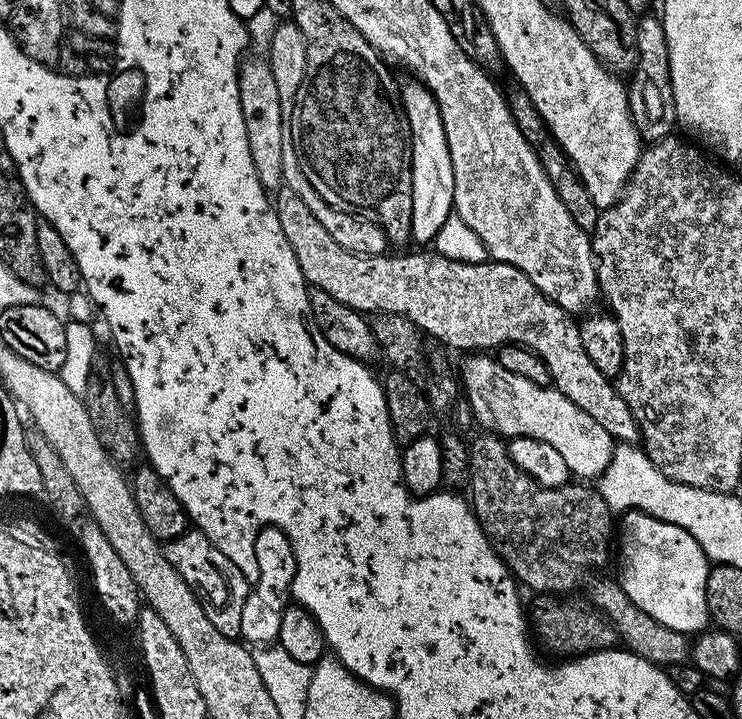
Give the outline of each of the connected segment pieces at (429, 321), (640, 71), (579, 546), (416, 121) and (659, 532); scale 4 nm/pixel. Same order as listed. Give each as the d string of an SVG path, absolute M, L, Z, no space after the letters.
M287 186L275 189L274 207L282 234L286 234L286 242L290 242L290 250L294 250L294 258L298 258L298 266L311 287L326 290L326 294L338 298L338 302L346 302L346 306L365 314L402 314L410 318L410 322L414 322L421 333L430 338L433 336L437 345L448 350L461 348L461 353L472 354L477 350L495 350L504 344L529 348L531 352L540 355L542 362L546 362L552 375L552 384L557 390L566 394L566 398L570 398L578 410L586 410L586 414L590 414L590 418L594 418L594 422L598 422L598 426L602 426L602 430L606 430L613 441L634 445L641 443L640 427L630 406L626 406L621 396L616 395L613 381L604 376L602 370L595 368L594 362L590 362L582 346L579 323L562 306L546 298L546 294L542 294L542 290L538 290L538 286L534 286L534 282L530 282L522 270L495 262L454 262L435 250L416 250L420 252L412 252L409 256L359 256L342 250L342 246L338 246L338 242L326 234L322 222L310 214L310 206L306 206L306 202L302 202L294 190Z
M659 15L639 17L636 25L636 67L627 81L628 109L636 131L645 141L655 142L673 135L677 127L674 110L674 90L670 82L670 50L666 46L666 30Z
M495 434L480 435L484 436L471 441L468 453L468 484L472 486L470 503L480 525L488 533L496 551L503 556L513 576L525 589L529 588L529 593L575 593L572 591L584 579L587 581L596 574L591 572L598 571L607 562L611 552L613 555L612 507L602 498L599 490L584 482L569 482L557 488L547 488L534 482L530 474L514 466L514 458L510 458L507 443L501 437Z
M411 82L400 88L400 101L412 135L412 197L414 218L410 218L412 240L417 245L433 243L442 230L442 222L454 215L454 162L450 162L450 146L446 142L446 130L442 126L442 114L438 102L423 82Z
M626 512L623 513L624 520L624 541L619 541L618 556L620 552L620 573L618 579L620 585L626 590L626 594L630 598L630 602L634 602L634 606L638 606L642 610L646 610L646 614L650 614L650 618L654 618L662 626L670 626L670 630L678 630L685 634L695 634L703 632L709 627L710 617L708 614L708 603L706 602L706 578L708 577L708 569L710 561L708 555L702 550L702 546L697 542L691 534L686 530L682 530L682 526L674 526L665 520L659 520L653 516L648 516L645 512Z

